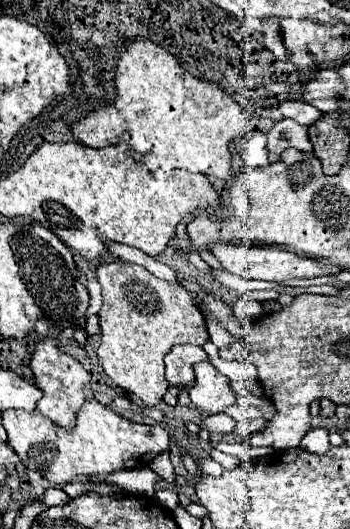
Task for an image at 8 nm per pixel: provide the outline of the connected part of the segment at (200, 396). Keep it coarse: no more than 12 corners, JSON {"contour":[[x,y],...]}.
{"contour":[[210,361],[194,367],[188,393],[202,417],[236,403],[230,379]]}

